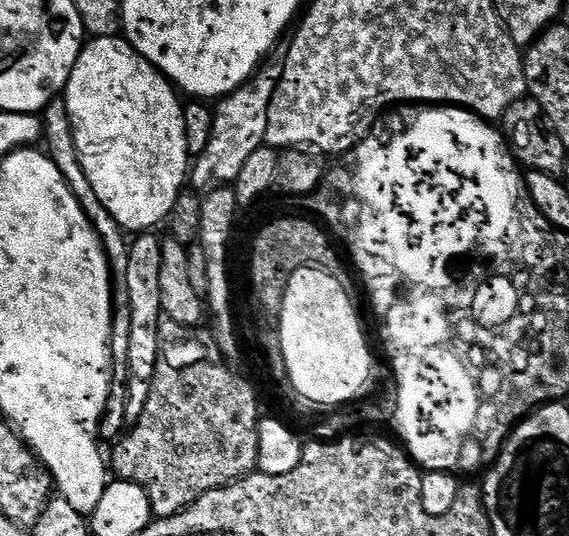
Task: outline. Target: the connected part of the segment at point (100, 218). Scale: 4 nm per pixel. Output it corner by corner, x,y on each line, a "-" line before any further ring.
63,97
55,98
42,112
44,133
43,145
52,163
62,172
66,184
74,192
78,204
86,212
90,224
98,232
100,243
104,245
104,255
108,257
108,268
112,272
112,391
108,393
108,403
104,409
104,417
100,420
99,437
108,444
115,443
126,430
126,400
128,399
128,353
130,352
130,295
126,292
126,260
128,259
129,239
114,217
103,206
102,201
94,194
90,181
79,163
79,154
75,150
74,132
71,130
70,114

